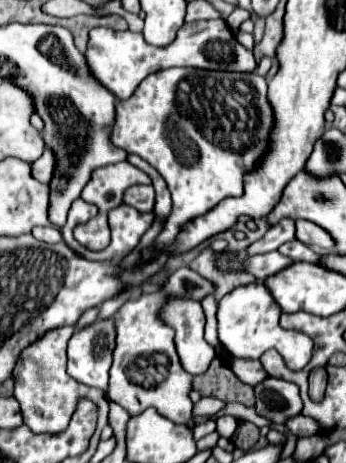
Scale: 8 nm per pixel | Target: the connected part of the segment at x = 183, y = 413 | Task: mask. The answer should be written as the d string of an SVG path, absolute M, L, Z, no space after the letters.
M179 268L169 276L167 284L161 290L153 294L141 294L123 304L123 308L115 314L117 348L113 354L113 366L107 386L107 398L111 402L125 408L129 416L139 416L147 408L155 408L161 416L169 418L175 424L187 424L191 420L193 402L189 398L189 392L193 390L193 376L181 368L173 344L173 330L157 318L157 312L167 294L201 300L211 292L211 284L205 282L205 278L195 274L191 268Z

